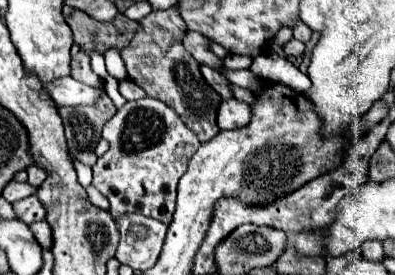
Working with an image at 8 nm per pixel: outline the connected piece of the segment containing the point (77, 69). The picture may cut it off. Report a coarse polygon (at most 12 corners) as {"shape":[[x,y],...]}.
{"shape":[[85,50],[73,56],[71,76],[89,86],[105,86],[91,70]]}

